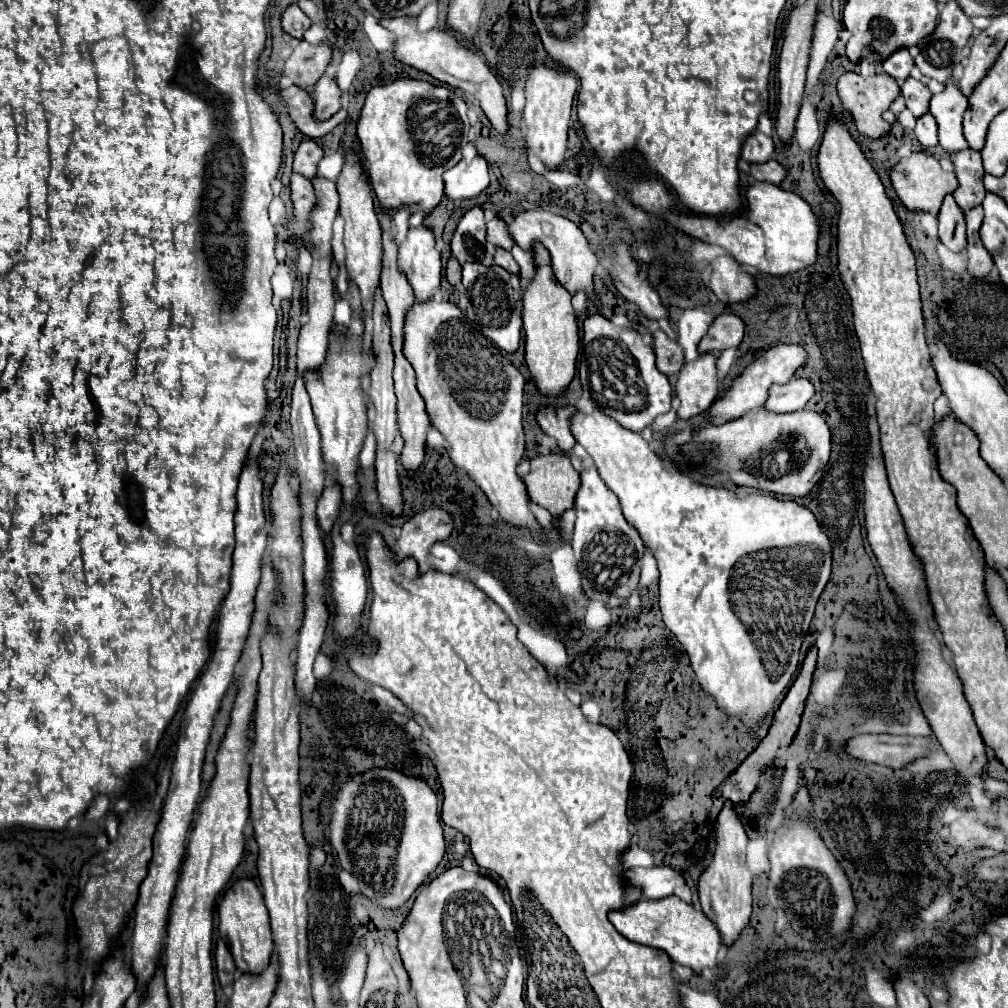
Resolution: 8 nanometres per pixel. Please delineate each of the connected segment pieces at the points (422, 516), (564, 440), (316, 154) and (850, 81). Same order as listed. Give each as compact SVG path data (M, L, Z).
M429 508L421 510L415 516L411 516L403 528L401 536L397 540L399 552L397 558L413 556L419 564L421 572L427 572L431 566L427 562L431 546L437 542L445 542L453 532L453 516L445 508Z
M563 406L557 410L545 408L545 410L539 410L537 414L537 422L543 428L543 432L555 438L563 452L569 452L575 446L575 438L571 434L571 418L575 412L577 412L575 406Z
M305 140L295 152L295 162L293 162L293 172L303 174L305 178L311 178L317 172L317 164L323 158L323 150L317 142Z
M845 72L839 78L839 82L837 82L837 92L839 92L843 108L853 116L855 126L857 126L857 130L861 134L865 134L869 138L879 138L881 134L885 134L889 130L889 124L883 122L881 114L901 94L897 82L889 74L883 72L883 74L875 74L875 76L869 76L869 78L863 78L863 76L855 74L855 72Z

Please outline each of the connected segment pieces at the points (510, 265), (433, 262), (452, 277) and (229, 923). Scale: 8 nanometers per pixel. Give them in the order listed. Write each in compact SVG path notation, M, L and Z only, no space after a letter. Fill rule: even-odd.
M497 248L495 250L495 264L499 264L499 266L503 266L505 270L509 270L509 272L519 272L519 264L515 262L515 258L511 256L511 252L505 252L503 248Z
M425 226L409 228L407 240L399 248L399 268L405 274L405 278L409 280L417 302L431 300L435 290L441 288L441 256L435 250L435 238L429 228L425 228Z
M449 258L447 268L445 268L445 278L451 286L461 284L461 264L457 262L457 258Z
M237 880L225 892L217 914L219 914L219 934L225 942L221 940L217 942L215 966L217 966L219 984L225 988L235 978L235 964L243 974L261 974L269 966L273 954L273 938L269 928L269 914L263 904L263 894L251 880Z

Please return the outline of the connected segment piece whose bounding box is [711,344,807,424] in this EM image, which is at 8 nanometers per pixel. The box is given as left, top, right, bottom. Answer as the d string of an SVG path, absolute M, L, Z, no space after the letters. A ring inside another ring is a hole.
M777 344L769 348L763 356L759 356L751 366L745 368L745 372L729 386L729 390L723 394L723 398L715 400L711 406L711 422L723 424L731 418L741 418L751 410L757 410L763 406L763 402L769 398L769 388L773 384L785 384L789 382L799 368L803 368L807 362L807 352L801 348L801 344Z

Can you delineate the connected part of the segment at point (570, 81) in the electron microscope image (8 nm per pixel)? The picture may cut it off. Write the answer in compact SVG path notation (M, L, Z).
M537 66L529 72L527 86L525 86L527 102L523 112L523 120L527 124L525 148L527 148L527 156L537 156L547 170L555 170L565 162L571 104L573 104L575 92L577 92L577 80L571 72L559 72L543 66Z

